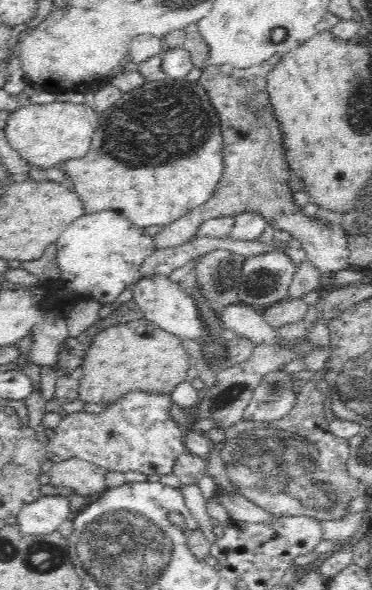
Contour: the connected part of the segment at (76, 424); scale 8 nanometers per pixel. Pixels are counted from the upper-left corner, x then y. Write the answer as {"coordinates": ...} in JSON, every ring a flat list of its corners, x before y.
{"coordinates":[[132,391,126,393,116,402,108,403,105,409,99,413,86,411,67,414,63,416,60,424,54,429,54,436,49,438,46,445,47,458,59,463,69,458,79,458,91,462,107,471,112,472,141,472,142,474,171,474,180,454,187,452,184,445,183,429,179,429,177,423,170,417,170,407,173,403,171,395,166,393,149,393]]}

